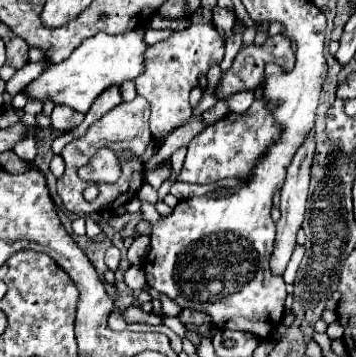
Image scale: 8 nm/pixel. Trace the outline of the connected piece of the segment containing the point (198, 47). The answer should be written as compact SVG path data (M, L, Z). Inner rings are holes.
M193 23L189 29L175 31L169 39L163 39L145 51L145 69L135 79L135 85L137 95L145 97L151 105L153 137L165 139L177 125L190 120L193 107L189 105L189 91L199 83L201 73L207 73L211 65L221 63L223 53L225 43L213 23Z

